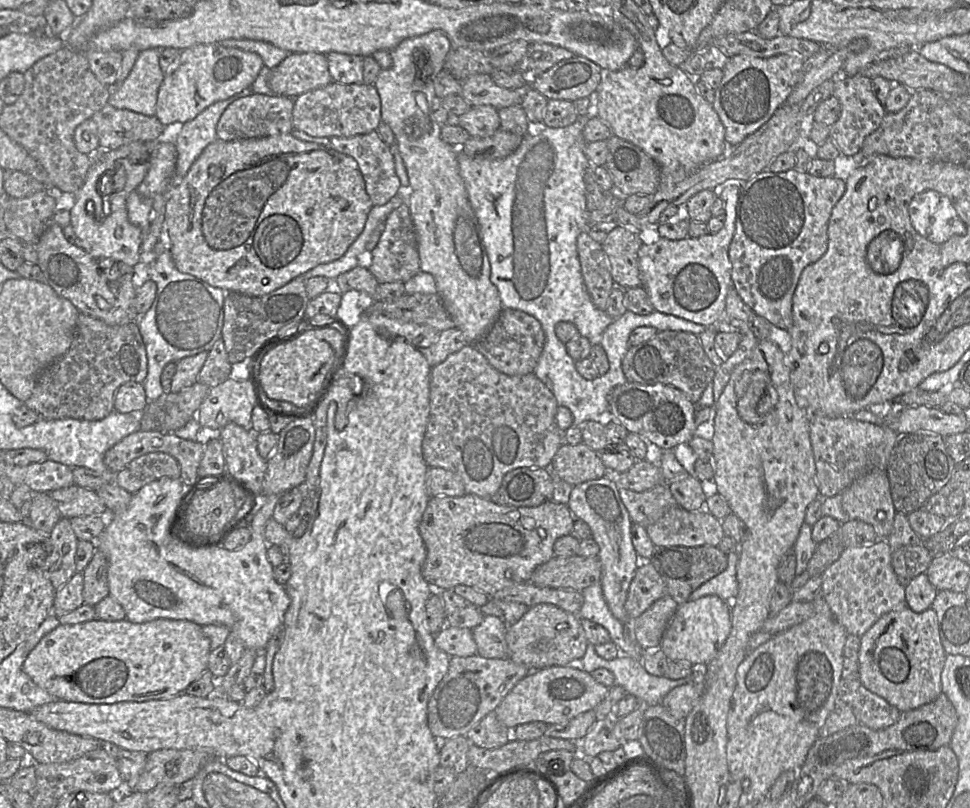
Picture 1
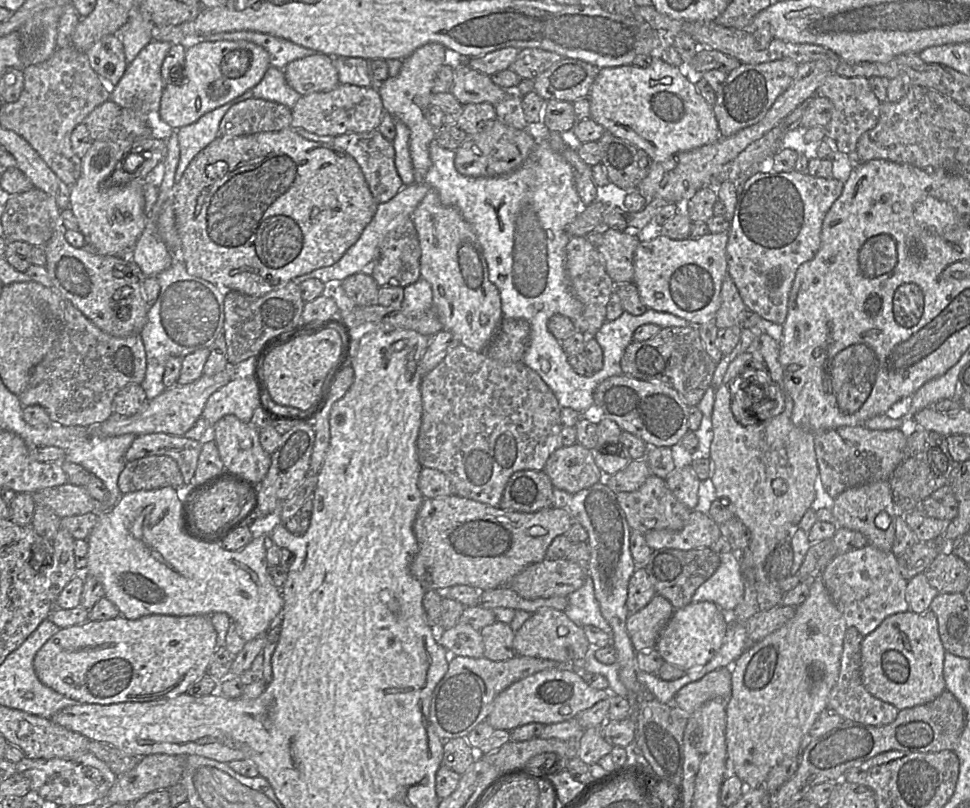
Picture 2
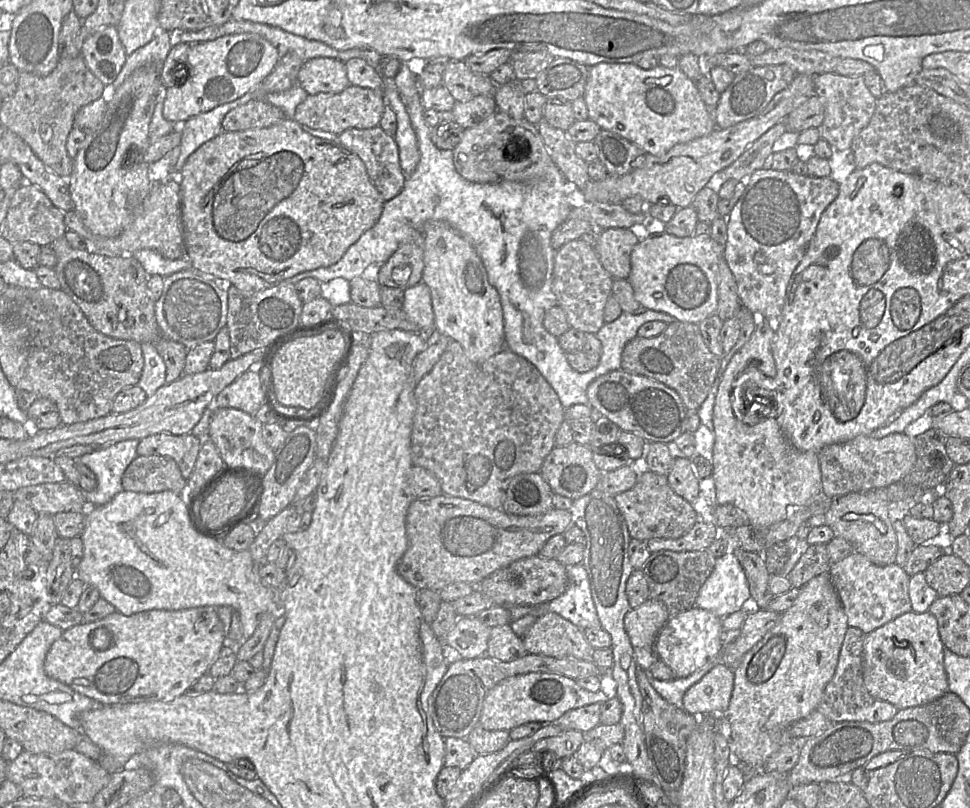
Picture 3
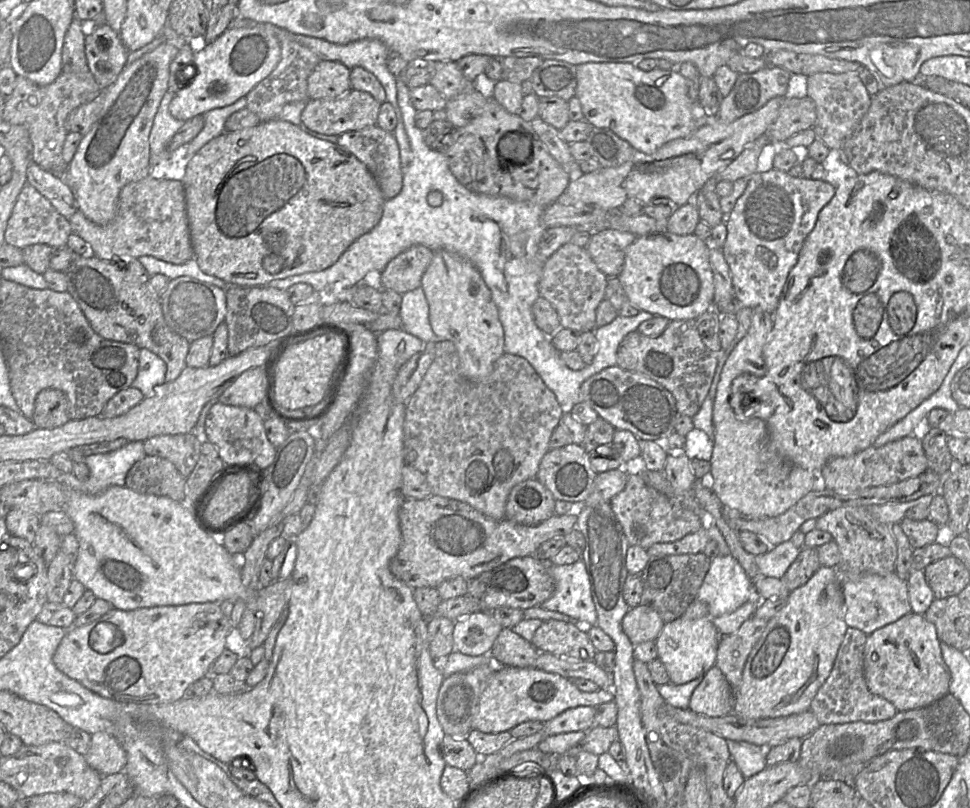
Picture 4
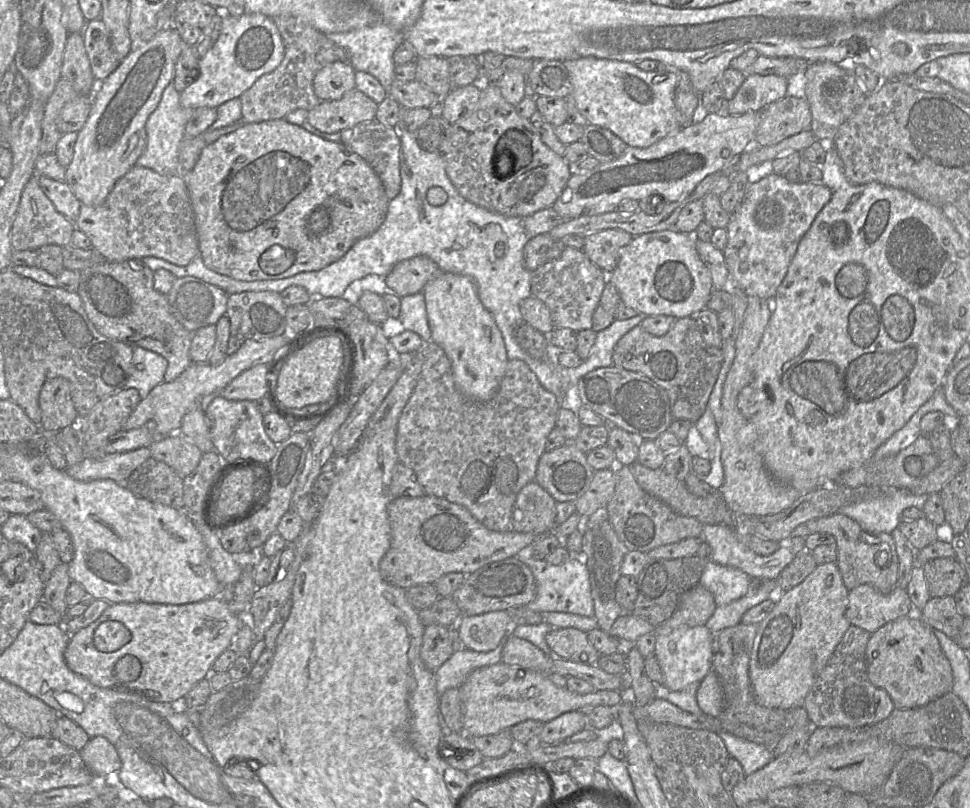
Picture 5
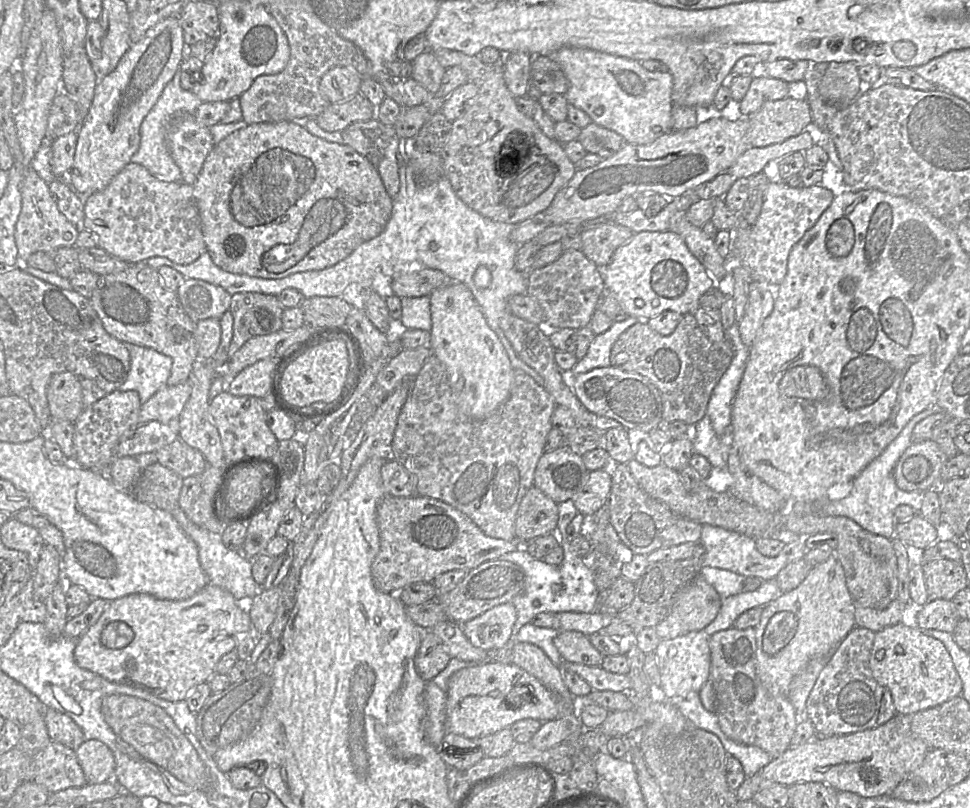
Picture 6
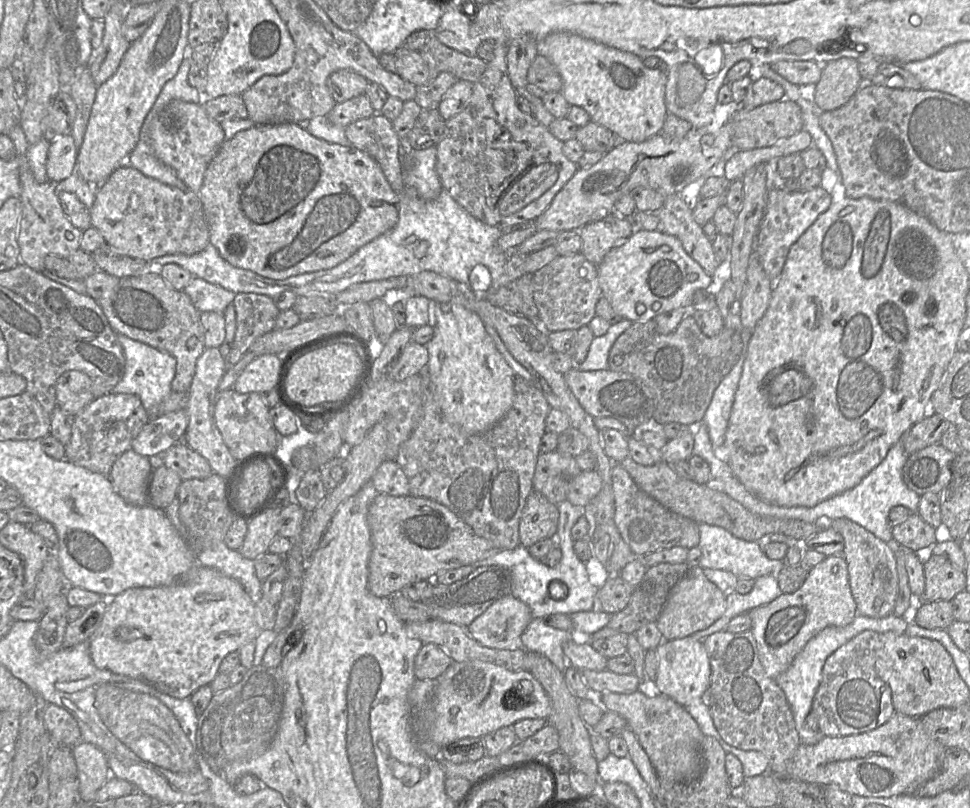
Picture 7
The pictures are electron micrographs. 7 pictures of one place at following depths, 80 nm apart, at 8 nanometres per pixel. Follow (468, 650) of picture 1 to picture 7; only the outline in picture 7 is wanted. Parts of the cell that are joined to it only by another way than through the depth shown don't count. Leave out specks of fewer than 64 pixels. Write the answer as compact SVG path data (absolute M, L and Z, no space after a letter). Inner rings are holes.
M510 594L489 606L467 630L485 647L516 650L522 648L521 636L532 619L530 608Z

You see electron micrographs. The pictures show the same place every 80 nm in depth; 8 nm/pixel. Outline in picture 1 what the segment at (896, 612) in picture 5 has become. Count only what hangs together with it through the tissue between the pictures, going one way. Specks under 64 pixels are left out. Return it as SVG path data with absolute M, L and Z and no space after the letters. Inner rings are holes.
M887 540L870 545L847 547L821 576L822 597L848 634L863 636L883 615L904 608L905 587L898 581Z

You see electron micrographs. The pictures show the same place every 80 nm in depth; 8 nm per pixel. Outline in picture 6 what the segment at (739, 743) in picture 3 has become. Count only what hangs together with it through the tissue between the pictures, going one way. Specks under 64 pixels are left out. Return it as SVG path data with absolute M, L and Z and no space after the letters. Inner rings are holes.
M834 555L826 562L812 568L805 580L796 589L780 593L763 607L756 633L756 674L762 685L773 695L786 695L790 683L808 663L823 656L835 654L836 650L856 627L855 602L847 588L844 569Z

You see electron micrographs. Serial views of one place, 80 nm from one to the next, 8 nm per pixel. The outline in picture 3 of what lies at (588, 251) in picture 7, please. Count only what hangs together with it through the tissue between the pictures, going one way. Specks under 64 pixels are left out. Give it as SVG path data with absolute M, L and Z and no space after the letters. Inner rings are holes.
M628 228L599 230L594 250L603 268L613 279L628 278L631 271L630 255L638 241Z

